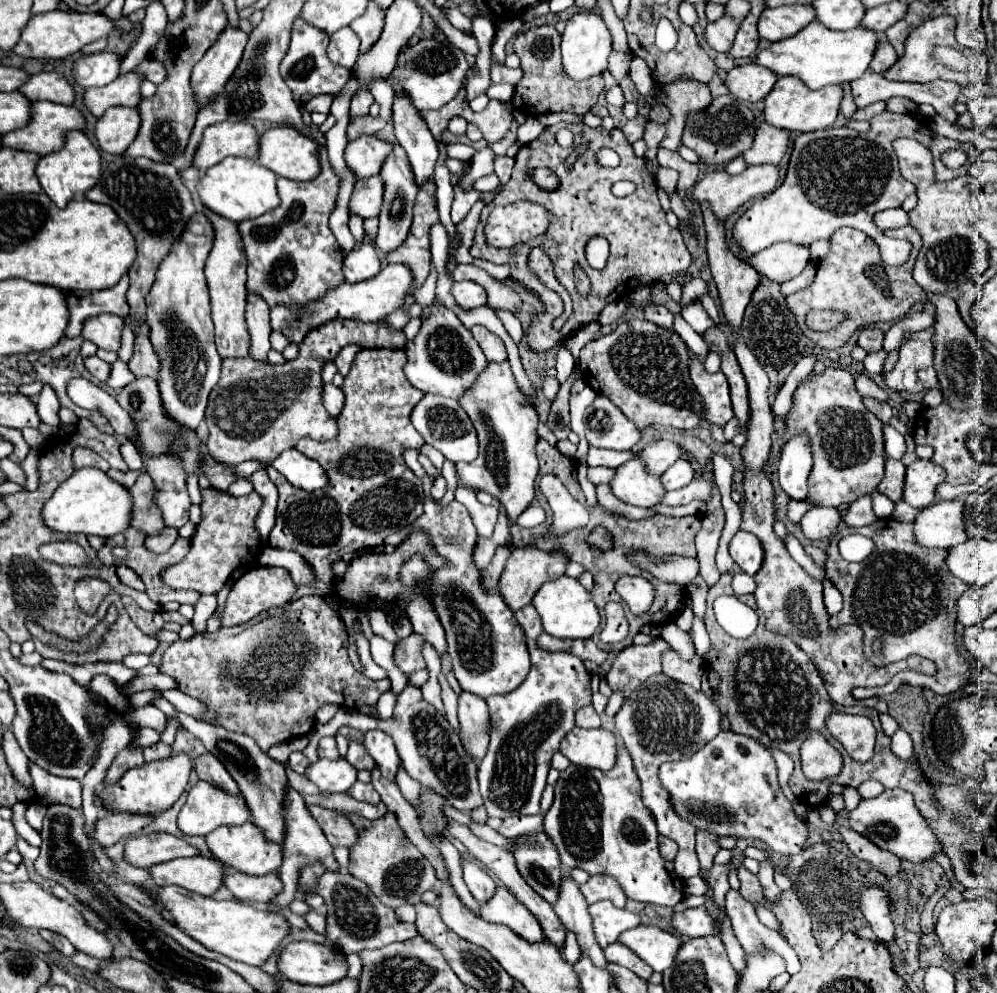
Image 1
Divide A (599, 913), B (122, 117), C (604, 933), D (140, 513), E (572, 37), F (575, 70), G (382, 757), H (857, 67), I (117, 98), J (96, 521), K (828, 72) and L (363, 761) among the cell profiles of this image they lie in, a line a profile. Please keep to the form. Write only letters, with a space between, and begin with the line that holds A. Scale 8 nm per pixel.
A C
B
D
E F
G
H K
I
J
L

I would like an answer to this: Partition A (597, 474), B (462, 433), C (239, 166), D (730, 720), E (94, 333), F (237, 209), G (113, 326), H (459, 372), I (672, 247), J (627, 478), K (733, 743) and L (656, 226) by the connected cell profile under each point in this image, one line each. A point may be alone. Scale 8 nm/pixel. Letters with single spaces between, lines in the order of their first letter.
A
B
C F
D
E G
H
I L
J
K

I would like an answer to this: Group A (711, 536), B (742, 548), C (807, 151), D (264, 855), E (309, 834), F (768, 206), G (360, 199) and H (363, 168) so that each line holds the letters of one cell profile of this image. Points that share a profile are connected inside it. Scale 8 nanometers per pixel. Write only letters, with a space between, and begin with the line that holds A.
A
B
C F
D
E
G
H

